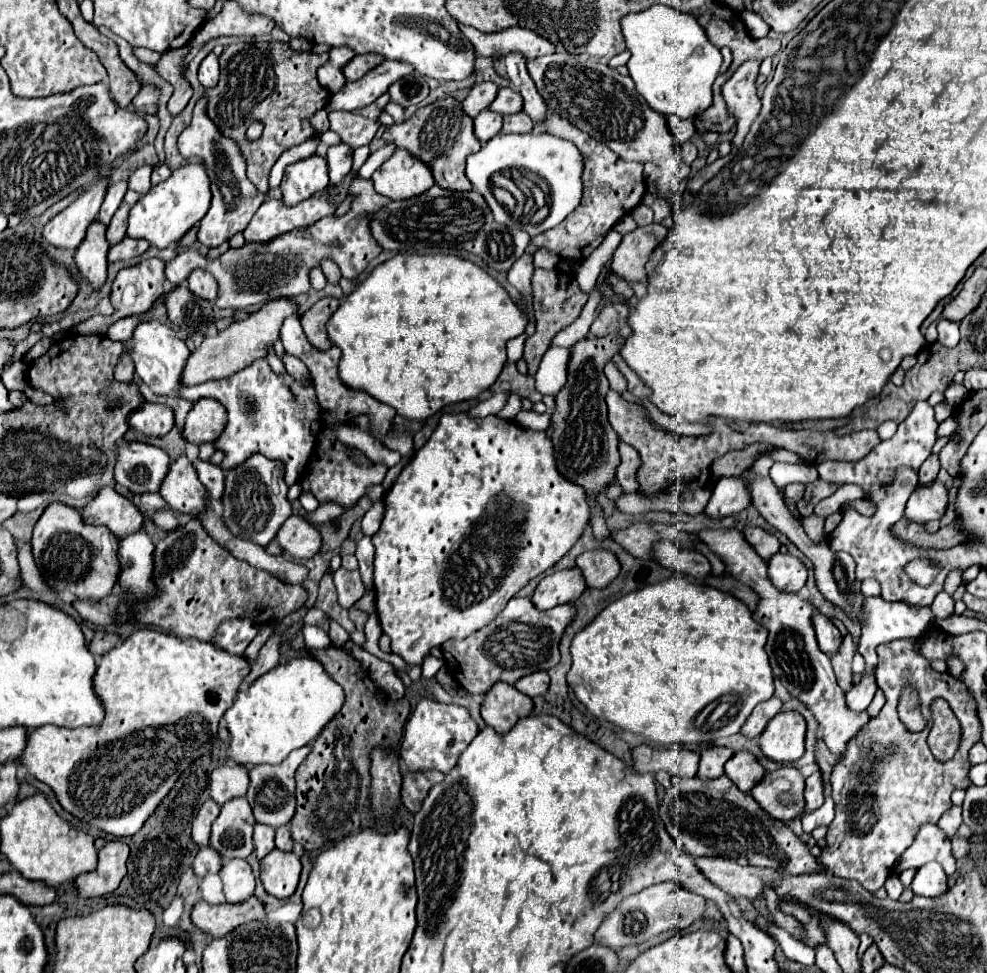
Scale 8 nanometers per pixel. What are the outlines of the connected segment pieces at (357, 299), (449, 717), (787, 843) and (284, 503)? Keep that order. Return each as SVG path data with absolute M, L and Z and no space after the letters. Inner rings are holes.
M397 254L391 260L379 264L349 296L343 298L343 302L337 308L337 312L327 322L327 334L329 334L331 342L335 346L339 346L341 352L343 352L341 362L339 362L339 376L343 380L343 384L347 384L349 388L359 388L359 390L371 392L371 396L375 396L377 400L393 406L397 410L397 414L403 416L405 420L425 420L425 418L433 416L435 412L439 412L447 404L463 402L463 400L473 400L481 392L491 388L493 382L497 380L505 360L507 360L507 354L505 354L507 340L523 334L525 328L527 328L527 322L529 320L527 320L525 312L511 300L507 290L493 276L489 276L483 268L473 264L471 260L463 260L463 258L449 256L449 254L435 254L435 256Z
M423 698L423 700L419 700L419 704L415 706L415 710L411 712L411 716L405 724L399 756L405 762L407 770L411 770L411 772L415 772L415 770L449 772L451 768L455 768L461 752L473 742L477 732L479 732L479 728L475 724L475 720L469 716L469 712L463 706L439 704L431 698Z
M697 776L687 780L673 778L673 788L667 790L659 814L681 850L693 858L745 858L751 866L767 866L783 874L815 874L825 870L791 828L771 820L753 796L735 788L727 776L715 780L701 780Z
M259 452L251 454L241 466L235 466L225 472L225 490L221 496L223 502L223 524L233 532L233 536L243 536L259 546L267 546L281 524L291 516L291 502L287 500L287 482L283 480L283 464L271 460Z

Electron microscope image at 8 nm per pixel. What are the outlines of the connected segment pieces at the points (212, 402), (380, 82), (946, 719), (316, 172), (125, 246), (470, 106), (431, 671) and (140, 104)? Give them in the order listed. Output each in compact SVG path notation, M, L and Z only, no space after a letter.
M201 398L193 404L193 408L187 414L183 436L187 442L203 444L203 442L215 442L227 424L227 410L225 406L215 398Z
M385 60L383 64L379 64L377 68L367 72L361 80L353 82L353 84L345 84L337 94L333 94L327 104L327 110L349 110L351 112L351 110L363 108L363 106L375 102L381 94L385 94L387 88L395 80L399 80L411 72L413 72L413 68L409 64Z
M941 698L931 702L931 716L933 722L931 722L927 744L935 758L939 758L941 762L951 760L951 756L959 748L959 722L953 716L949 704Z
M313 154L295 164L289 164L285 168L283 182L281 182L283 204L295 206L301 200L307 200L313 194L321 192L327 184L329 184L329 176L327 176L325 158Z
M123 238L119 244L111 246L107 260L109 262L117 262L117 260L129 260L133 256L142 255L150 244L144 239Z
M479 82L469 90L469 96L463 100L463 110L475 118L495 100L495 96L497 96L495 82Z
M429 654L429 656L423 660L423 666L425 666L425 678L431 678L431 676L435 676L437 670L443 666L443 660L439 660L439 658L435 658L435 656Z
M145 86L141 88L141 92L135 96L135 100L131 102L131 110L143 110L147 114L155 114L157 112L157 98L159 98L159 90L153 86Z

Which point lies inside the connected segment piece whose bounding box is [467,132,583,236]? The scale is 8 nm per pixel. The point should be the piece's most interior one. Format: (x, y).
(558, 162)

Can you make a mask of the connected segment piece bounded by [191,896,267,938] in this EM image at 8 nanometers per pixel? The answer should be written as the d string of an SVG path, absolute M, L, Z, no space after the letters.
M251 896L249 900L239 904L225 902L213 906L207 902L199 902L191 912L191 920L195 922L195 926L211 934L213 938L227 936L237 926L247 924L251 920L263 920L263 918L267 918L265 904L257 896Z

